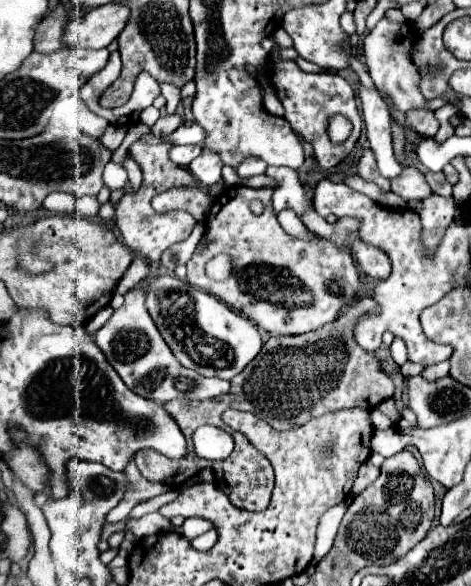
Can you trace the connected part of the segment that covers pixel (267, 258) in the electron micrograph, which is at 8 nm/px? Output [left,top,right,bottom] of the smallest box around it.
[187,187,359,335]

